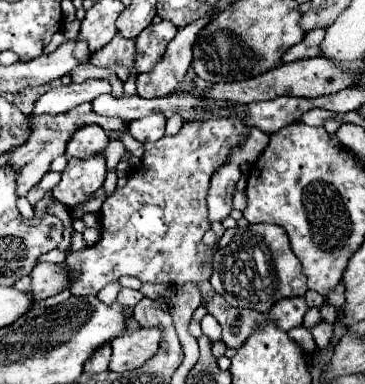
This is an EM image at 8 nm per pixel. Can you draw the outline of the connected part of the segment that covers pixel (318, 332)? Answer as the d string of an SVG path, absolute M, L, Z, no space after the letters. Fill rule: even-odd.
M321 321L317 327L311 329L311 333L313 333L313 339L315 339L317 345L329 345L331 335L333 335L333 325Z

